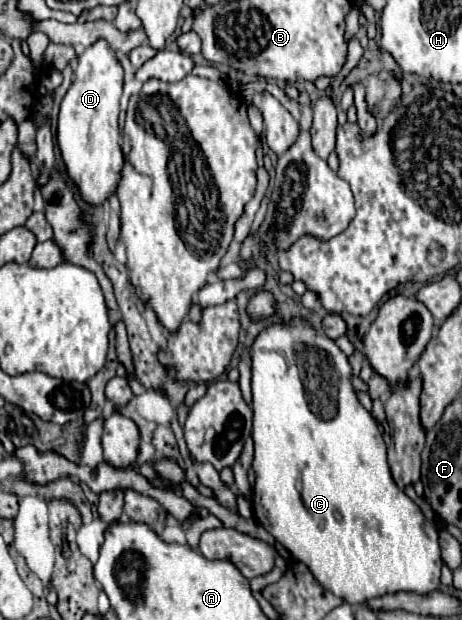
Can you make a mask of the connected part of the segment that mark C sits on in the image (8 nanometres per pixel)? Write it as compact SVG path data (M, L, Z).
M291 318L285 324L269 324L265 330L261 330L251 346L251 388L253 388L253 442L255 442L255 458L253 458L253 470L257 476L257 482L253 486L253 512L257 522L285 548L291 552L293 558L303 562L307 568L311 568L313 576L323 584L323 588L335 592L335 596L343 598L349 604L365 604L371 598L379 598L383 594L391 592L419 592L427 594L439 588L441 578L441 546L439 546L439 532L435 524L431 524L425 514L421 518L421 508L405 496L395 480L391 478L391 470L387 464L387 448L383 442L383 436L377 428L377 422L373 416L363 408L359 402L355 388L351 384L353 368L349 364L347 354L335 344L333 338L329 338L323 330L317 330L307 318Z

